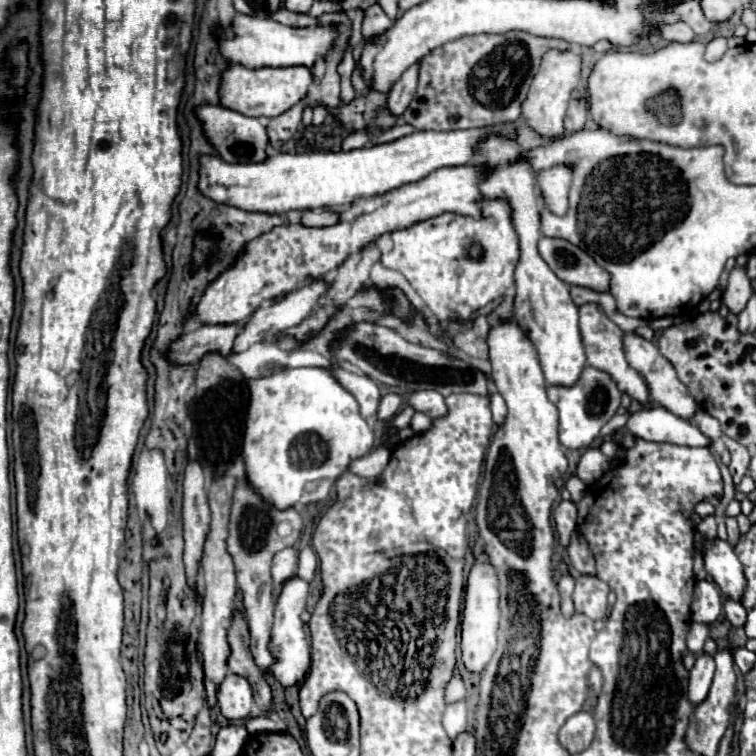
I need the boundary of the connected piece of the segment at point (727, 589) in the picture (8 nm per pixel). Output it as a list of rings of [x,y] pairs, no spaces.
[[[718,538],[708,542],[704,550],[704,566],[726,598],[736,602],[742,600],[742,592],[746,588],[746,576],[742,562],[738,560],[728,542],[722,542]]]

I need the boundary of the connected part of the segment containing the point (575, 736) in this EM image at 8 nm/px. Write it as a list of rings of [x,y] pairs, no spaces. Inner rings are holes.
[[[582,710],[576,712],[574,716],[570,716],[566,720],[566,724],[560,728],[560,744],[568,750],[568,752],[582,752],[590,746],[592,738],[594,738],[594,718],[590,712]]]

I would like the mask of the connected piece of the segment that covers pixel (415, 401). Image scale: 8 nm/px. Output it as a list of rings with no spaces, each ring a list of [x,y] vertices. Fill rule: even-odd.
[[[422,390],[422,392],[412,392],[408,396],[408,404],[416,412],[424,412],[430,418],[440,418],[446,414],[446,402],[444,396],[434,392],[434,390]]]

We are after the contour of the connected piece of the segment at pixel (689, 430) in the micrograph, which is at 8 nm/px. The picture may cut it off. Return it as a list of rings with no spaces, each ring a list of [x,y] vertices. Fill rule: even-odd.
[[[642,408],[634,412],[626,424],[626,430],[638,438],[650,442],[670,442],[682,446],[710,446],[712,440],[690,420],[674,416],[670,410]]]

